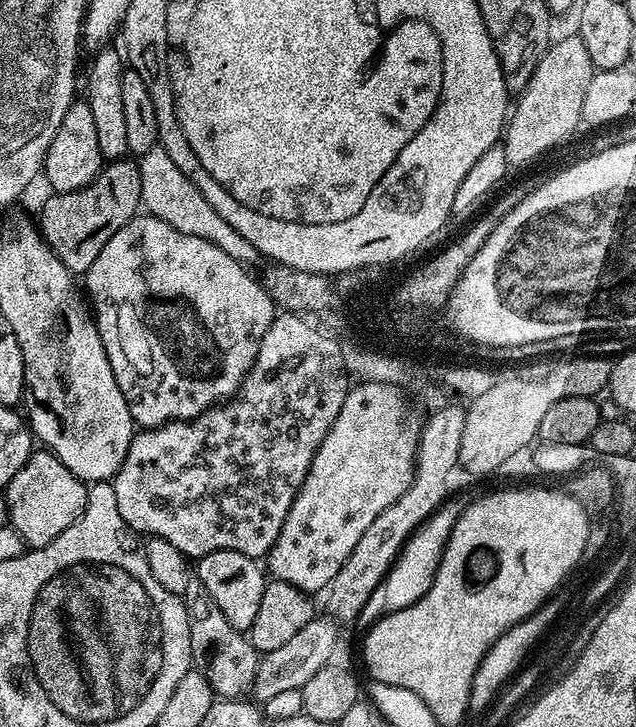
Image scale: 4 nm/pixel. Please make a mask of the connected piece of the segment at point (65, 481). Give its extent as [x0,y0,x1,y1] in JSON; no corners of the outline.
[3,451,89,548]

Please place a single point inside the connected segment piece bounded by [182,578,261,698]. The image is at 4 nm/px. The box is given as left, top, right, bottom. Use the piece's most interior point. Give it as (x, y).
(226, 657)

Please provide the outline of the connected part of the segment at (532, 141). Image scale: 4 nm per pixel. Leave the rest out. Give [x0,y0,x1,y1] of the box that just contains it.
[502,34,593,169]

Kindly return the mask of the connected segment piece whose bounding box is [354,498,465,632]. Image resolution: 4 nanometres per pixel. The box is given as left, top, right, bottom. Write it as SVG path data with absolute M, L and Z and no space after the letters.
M447 499L409 536L407 543L401 548L388 575L383 583L375 588L374 593L367 599L366 606L359 612L354 622L355 628L366 632L382 616L386 616L398 609L405 609L412 605L430 588L437 566L440 564L441 554L444 553L445 543L453 530L453 524L464 513L465 501Z

